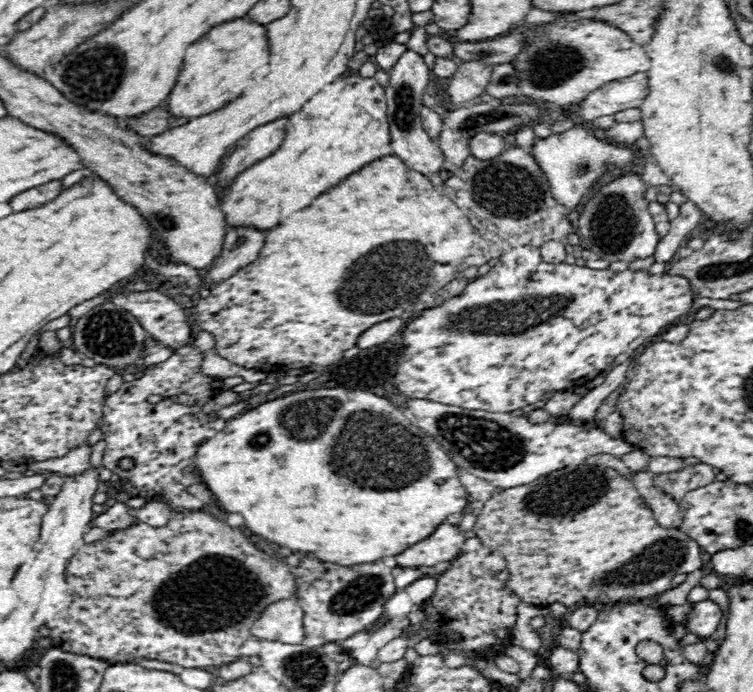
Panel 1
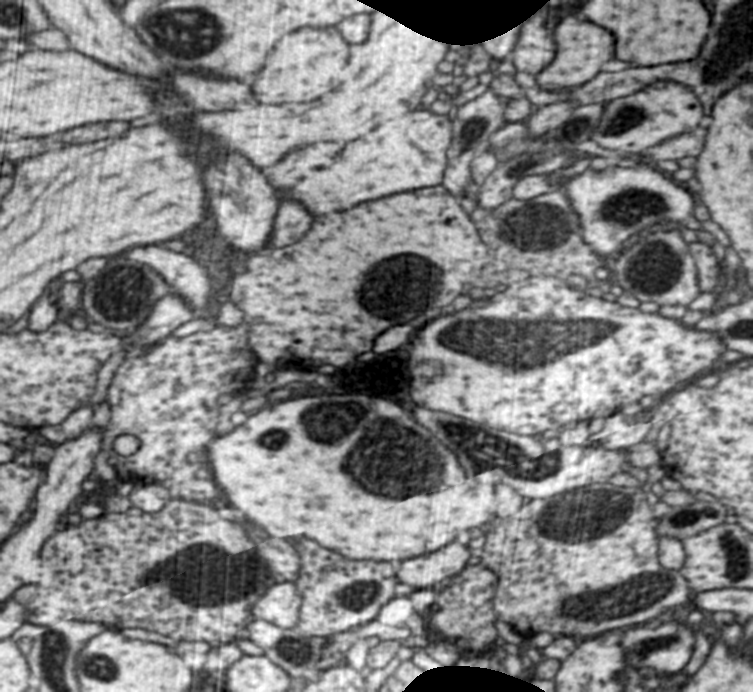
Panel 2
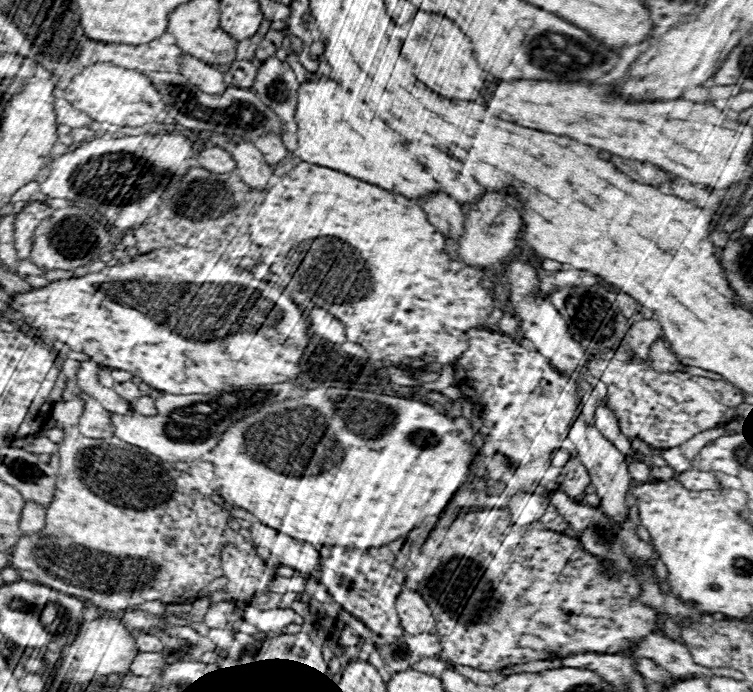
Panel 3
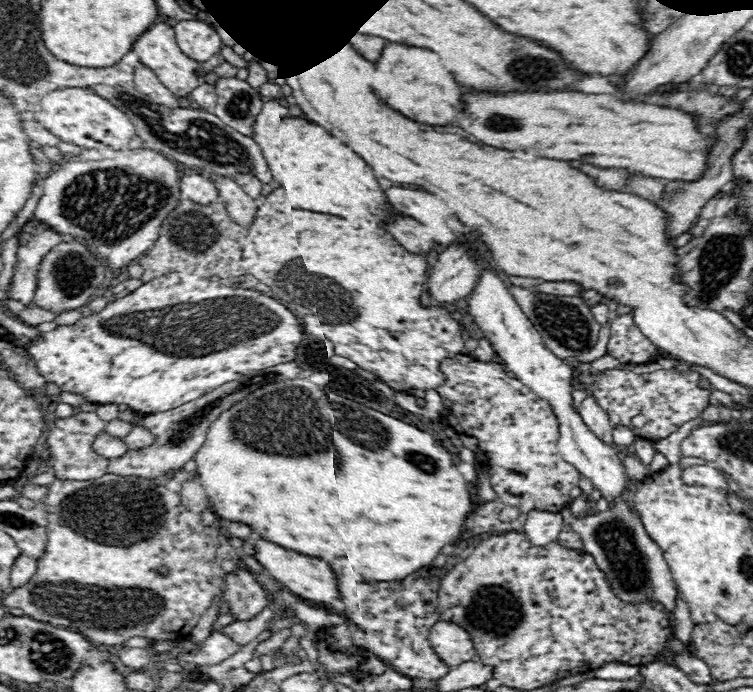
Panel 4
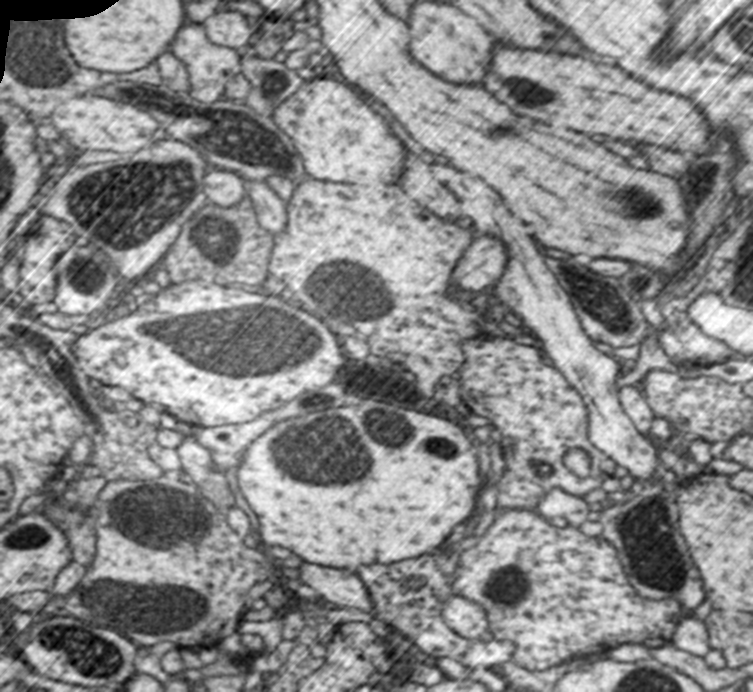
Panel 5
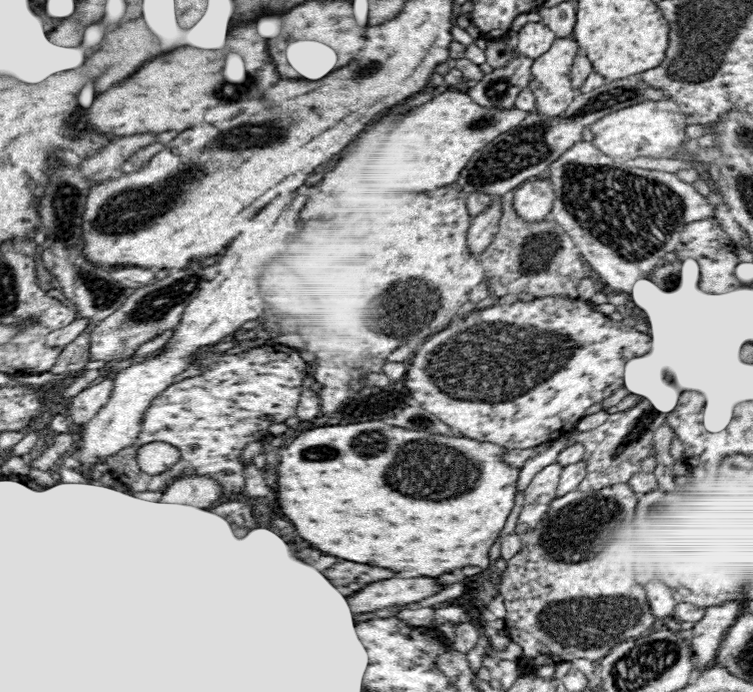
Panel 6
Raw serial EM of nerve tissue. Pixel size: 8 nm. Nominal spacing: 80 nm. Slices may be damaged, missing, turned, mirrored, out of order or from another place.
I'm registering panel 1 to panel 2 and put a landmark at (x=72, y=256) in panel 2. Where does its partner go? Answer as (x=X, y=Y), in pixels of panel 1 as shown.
(x=54, y=306)

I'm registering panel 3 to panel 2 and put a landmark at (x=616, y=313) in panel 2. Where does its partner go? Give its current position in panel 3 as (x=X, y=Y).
(x=104, y=274)

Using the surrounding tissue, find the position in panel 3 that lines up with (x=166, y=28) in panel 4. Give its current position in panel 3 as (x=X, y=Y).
(x=209, y=5)

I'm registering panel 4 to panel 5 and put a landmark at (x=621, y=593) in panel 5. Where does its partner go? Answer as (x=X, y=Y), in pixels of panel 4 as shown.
(x=602, y=607)

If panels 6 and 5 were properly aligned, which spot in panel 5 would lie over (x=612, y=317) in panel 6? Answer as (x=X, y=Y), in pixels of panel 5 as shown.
(x=141, y=310)

